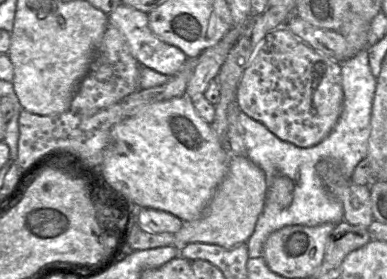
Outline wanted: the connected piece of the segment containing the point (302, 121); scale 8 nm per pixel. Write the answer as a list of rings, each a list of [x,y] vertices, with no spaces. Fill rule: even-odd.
[[[286,25],[273,29],[260,41],[237,89],[237,104],[242,112],[263,124],[280,140],[300,148],[316,145],[333,131],[342,113],[343,100],[341,63],[294,36]]]

